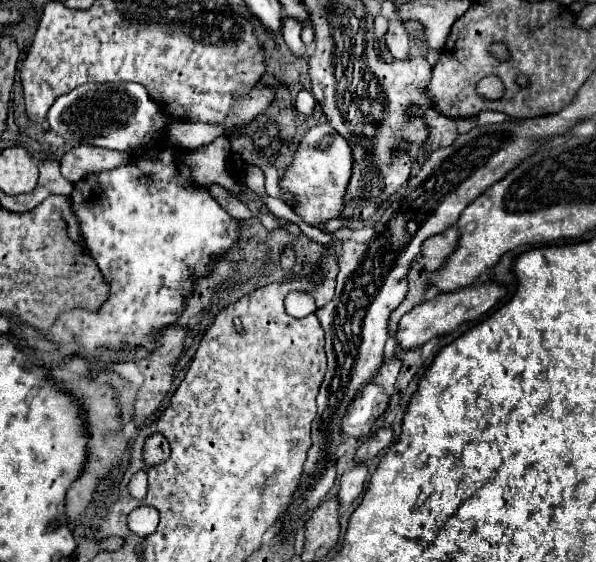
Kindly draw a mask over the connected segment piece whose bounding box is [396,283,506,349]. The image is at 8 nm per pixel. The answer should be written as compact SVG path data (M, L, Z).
M480 283L480 285L468 285L464 289L460 287L460 289L452 291L452 293L438 293L434 299L420 303L418 307L414 307L410 313L406 313L400 319L400 329L396 331L398 343L404 349L410 349L410 347L424 345L432 337L452 333L464 321L472 321L472 319L478 319L480 315L484 315L504 295L506 295L506 289L500 287L498 283Z

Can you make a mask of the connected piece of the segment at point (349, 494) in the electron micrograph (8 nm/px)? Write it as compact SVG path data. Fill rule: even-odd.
M352 463L352 469L344 471L342 479L340 479L340 493L338 493L338 499L342 505L348 505L352 503L364 489L364 481L366 481L366 475L368 475L368 467L366 463Z

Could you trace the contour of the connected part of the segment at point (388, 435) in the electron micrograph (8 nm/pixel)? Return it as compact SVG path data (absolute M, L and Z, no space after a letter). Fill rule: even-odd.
M380 427L376 433L370 435L368 441L364 441L356 453L356 461L370 459L378 455L382 449L386 449L394 441L394 429L392 427Z

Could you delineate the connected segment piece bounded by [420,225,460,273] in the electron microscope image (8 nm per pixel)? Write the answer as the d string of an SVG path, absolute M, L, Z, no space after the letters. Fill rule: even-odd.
M454 225L454 227L448 227L444 233L438 233L428 241L424 241L422 253L420 253L420 263L424 271L434 273L436 269L440 269L446 263L448 255L452 255L452 251L458 247L458 239L460 239L460 231Z

